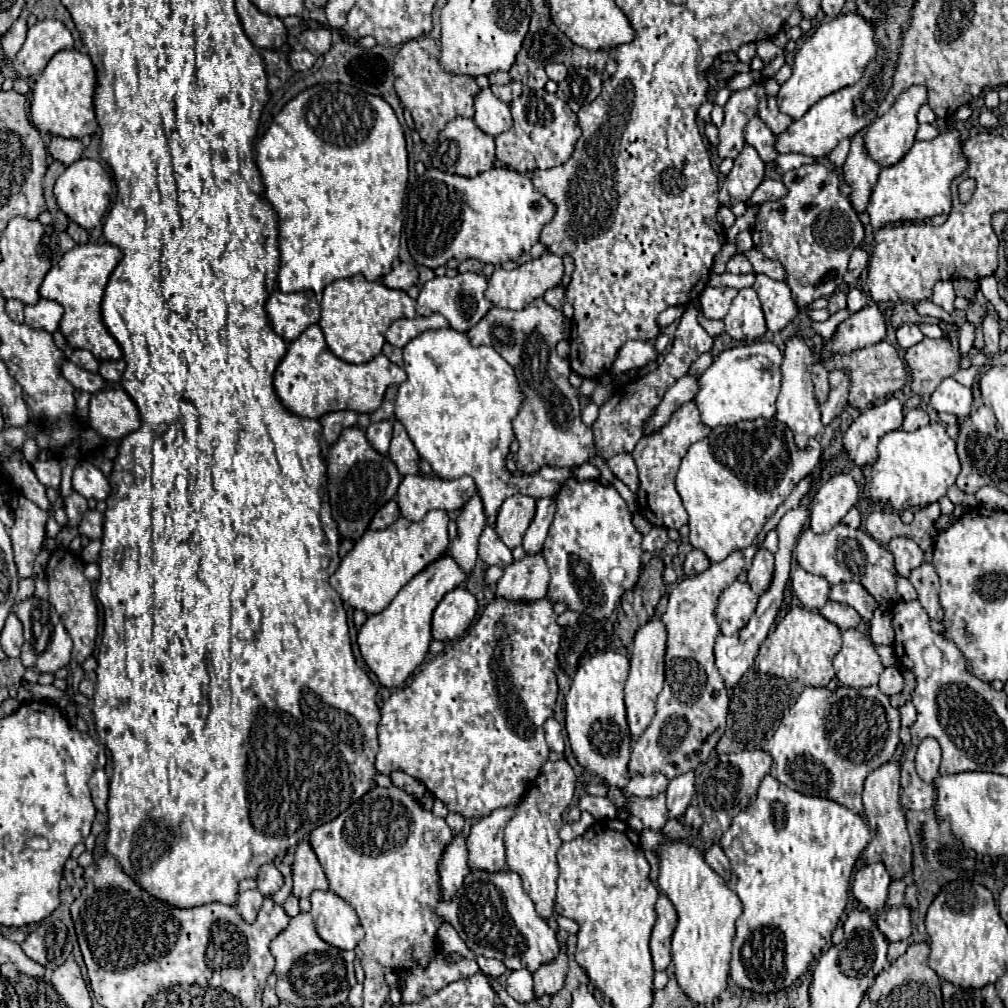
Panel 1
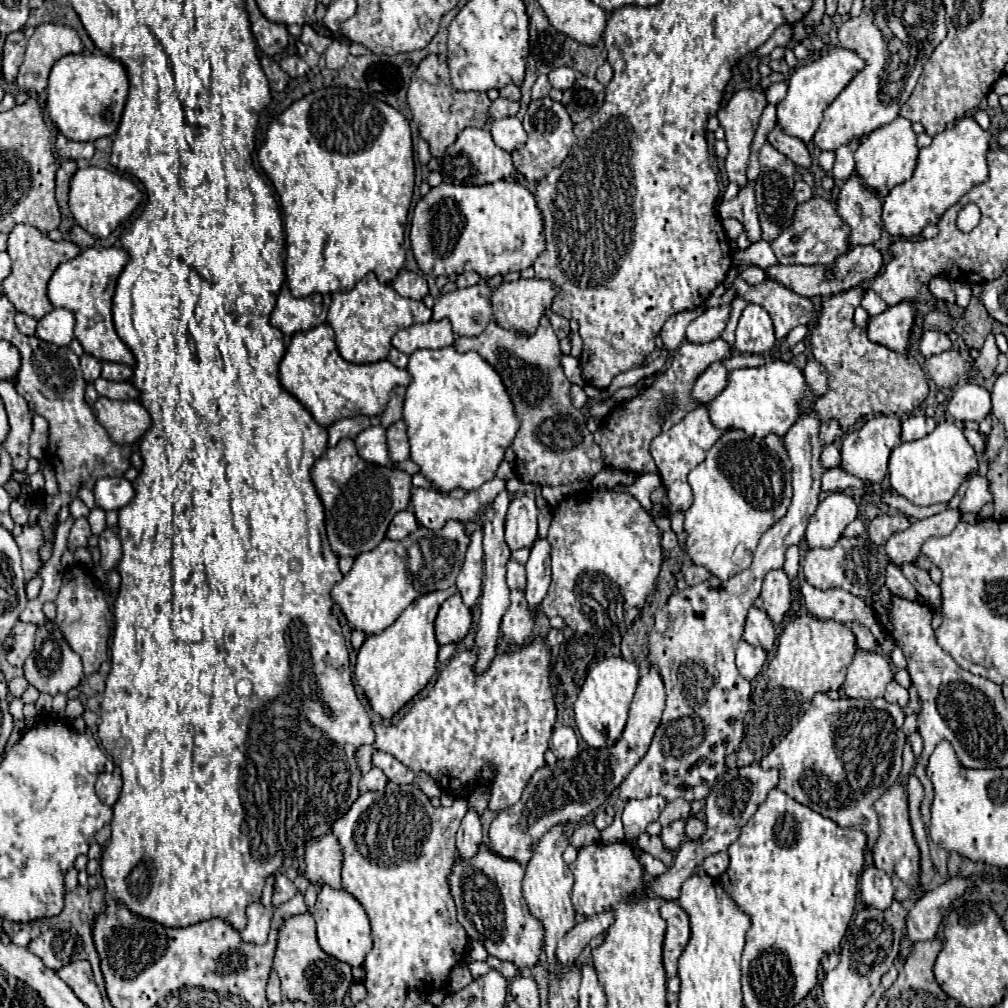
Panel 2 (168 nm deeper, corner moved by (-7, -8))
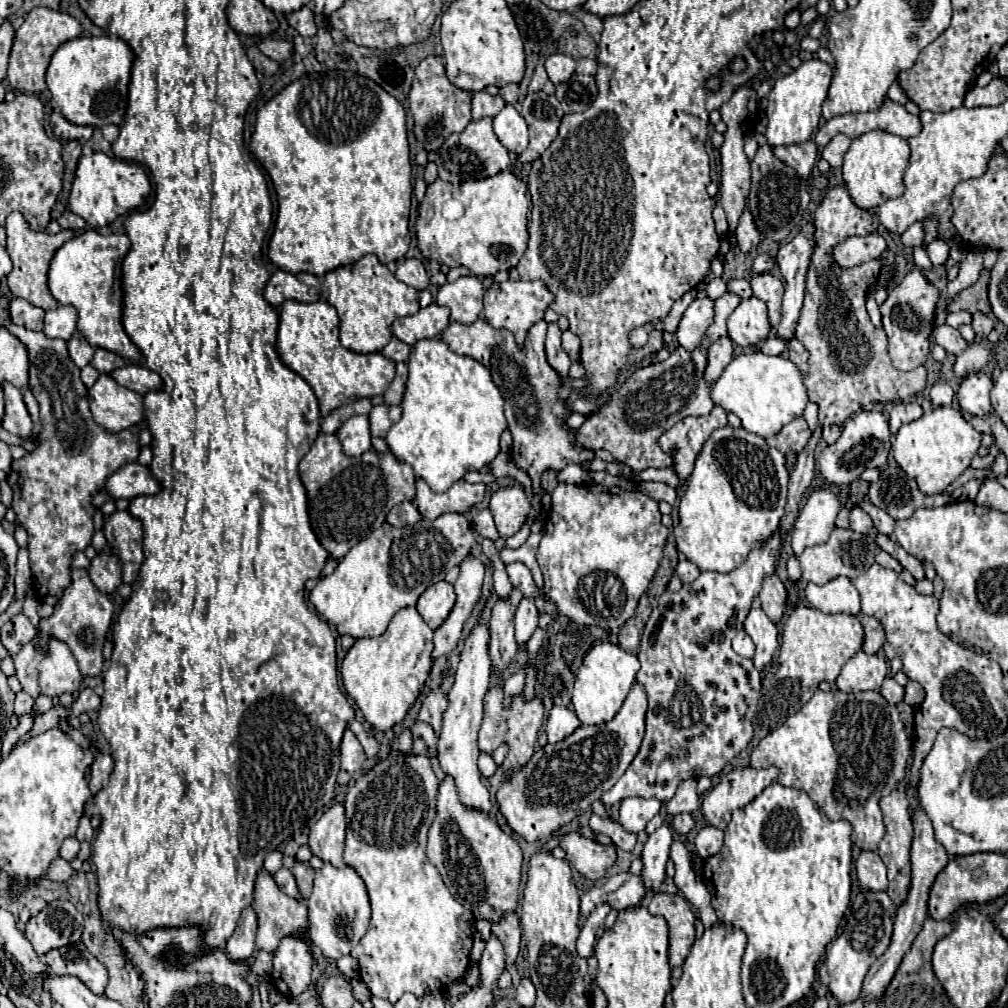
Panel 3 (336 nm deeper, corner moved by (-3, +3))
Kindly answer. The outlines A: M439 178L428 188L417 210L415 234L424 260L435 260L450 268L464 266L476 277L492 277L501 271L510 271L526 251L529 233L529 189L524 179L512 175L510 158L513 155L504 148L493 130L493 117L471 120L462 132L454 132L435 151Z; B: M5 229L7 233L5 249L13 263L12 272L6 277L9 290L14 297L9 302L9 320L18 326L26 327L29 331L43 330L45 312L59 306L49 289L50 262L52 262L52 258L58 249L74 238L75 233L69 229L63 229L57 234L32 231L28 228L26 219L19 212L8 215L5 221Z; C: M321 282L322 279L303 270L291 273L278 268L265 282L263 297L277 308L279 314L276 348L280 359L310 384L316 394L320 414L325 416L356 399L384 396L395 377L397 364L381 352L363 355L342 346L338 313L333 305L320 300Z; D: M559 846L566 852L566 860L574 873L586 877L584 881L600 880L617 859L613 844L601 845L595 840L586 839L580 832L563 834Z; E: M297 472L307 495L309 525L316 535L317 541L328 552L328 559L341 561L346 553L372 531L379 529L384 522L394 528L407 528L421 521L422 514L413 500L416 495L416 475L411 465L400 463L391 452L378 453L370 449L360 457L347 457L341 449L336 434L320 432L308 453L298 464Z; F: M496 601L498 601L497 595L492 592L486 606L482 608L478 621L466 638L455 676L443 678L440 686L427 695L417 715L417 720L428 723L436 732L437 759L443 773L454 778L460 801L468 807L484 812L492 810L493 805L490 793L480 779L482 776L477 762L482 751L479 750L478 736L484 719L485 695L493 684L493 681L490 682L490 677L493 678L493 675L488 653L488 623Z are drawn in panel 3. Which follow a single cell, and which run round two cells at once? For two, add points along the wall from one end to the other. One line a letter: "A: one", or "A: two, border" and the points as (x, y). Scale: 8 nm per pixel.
A: two, border (511, 169), (505, 169), (491, 176), (457, 183), (438, 178)
B: two, border (14, 298), (24, 298), (45, 311)
C: two, border (319, 300), (304, 302), (288, 298), (278, 308)
D: one
E: two, border (412, 501), (405, 499), (396, 504), (387, 513), (385, 521)
F: two, border (454, 677), (451, 686), (447, 690), (447, 702), (440, 717), (438, 734)

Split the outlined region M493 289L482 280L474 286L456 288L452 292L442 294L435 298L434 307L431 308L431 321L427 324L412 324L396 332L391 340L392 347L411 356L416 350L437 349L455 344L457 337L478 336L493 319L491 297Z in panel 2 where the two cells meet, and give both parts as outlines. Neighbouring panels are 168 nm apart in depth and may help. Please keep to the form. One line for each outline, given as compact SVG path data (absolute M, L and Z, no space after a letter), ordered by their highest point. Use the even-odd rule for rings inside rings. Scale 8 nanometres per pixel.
M486 280L442 294L435 298L431 321L446 318L451 322L456 338L478 336L493 319L492 294L493 289Z
M443 318L439 322L412 324L396 332L391 340L392 347L411 356L416 350L437 349L455 344L451 322Z

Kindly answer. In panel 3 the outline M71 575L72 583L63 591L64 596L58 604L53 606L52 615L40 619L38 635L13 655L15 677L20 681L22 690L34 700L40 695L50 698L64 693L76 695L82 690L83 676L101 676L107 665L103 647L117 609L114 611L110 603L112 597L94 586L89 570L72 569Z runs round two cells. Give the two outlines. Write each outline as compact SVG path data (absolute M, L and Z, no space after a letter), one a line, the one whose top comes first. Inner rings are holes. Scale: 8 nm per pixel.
M72 569L71 575L72 583L68 589L63 591L64 596L60 598L58 604L53 606L52 615L40 619L39 632L68 645L78 662L82 675L95 678L102 675L104 667L107 665L103 647L107 640L106 635L110 633L110 628L114 624L113 618L117 614L117 609L114 611L114 607L110 603L110 600L113 600L112 597L102 593L94 586L89 570Z
M39 632L32 641L24 644L19 653L13 655L15 677L20 681L22 690L32 696L34 700L40 695L54 698L60 697L64 693L76 695L82 690L83 675L79 671L78 662L68 645L57 641L45 633Z

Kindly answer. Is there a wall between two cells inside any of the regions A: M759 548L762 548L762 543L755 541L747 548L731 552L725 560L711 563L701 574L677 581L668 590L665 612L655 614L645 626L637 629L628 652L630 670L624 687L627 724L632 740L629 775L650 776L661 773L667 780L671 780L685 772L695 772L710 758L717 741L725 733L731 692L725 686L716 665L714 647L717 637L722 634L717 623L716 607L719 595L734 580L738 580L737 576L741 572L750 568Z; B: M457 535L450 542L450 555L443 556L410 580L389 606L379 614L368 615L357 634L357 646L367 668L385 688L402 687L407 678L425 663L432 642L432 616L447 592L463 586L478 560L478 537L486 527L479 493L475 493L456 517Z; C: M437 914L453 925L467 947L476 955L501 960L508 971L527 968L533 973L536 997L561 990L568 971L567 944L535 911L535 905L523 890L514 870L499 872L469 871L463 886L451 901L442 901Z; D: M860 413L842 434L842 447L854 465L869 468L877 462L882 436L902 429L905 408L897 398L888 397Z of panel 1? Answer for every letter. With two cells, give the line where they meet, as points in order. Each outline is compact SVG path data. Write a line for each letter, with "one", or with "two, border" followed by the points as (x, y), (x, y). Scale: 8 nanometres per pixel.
A: two, border (659, 615), (658, 618), (666, 633), (663, 684), (656, 698), (652, 719), (632, 741)
B: two, border (450, 554), (452, 559), (467, 575)
C: two, border (560, 940), (556, 955), (543, 963), (533, 973)
D: one

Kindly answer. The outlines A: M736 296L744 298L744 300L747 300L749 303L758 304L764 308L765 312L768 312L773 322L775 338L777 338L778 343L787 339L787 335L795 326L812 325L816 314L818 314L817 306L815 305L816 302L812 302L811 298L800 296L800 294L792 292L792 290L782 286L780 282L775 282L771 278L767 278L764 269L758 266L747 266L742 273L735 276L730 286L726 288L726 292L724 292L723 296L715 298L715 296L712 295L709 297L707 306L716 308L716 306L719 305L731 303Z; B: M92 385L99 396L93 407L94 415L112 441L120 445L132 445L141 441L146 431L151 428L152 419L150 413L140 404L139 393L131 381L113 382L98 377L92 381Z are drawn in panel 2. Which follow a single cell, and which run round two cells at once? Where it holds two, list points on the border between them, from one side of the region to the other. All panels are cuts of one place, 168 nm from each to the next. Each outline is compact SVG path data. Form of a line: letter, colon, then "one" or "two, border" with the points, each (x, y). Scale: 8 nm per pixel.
A: two, border (738, 275), (751, 284), (759, 283), (766, 279)
B: two, border (99, 397), (135, 399), (138, 401)

